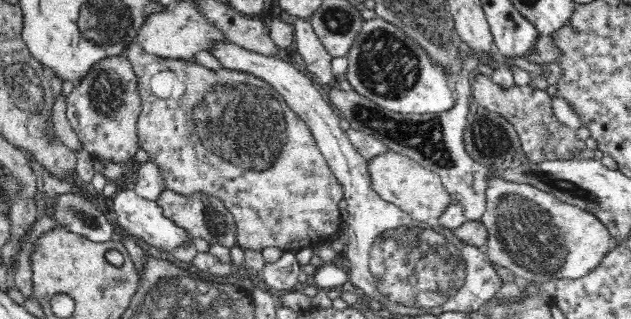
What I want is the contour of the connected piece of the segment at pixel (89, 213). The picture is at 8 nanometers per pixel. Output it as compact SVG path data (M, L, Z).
M78 192L62 194L56 198L57 208L46 209L45 194L36 194L40 214L46 210L55 210L55 217L59 222L76 234L81 234L94 242L110 241L113 229L106 218L106 211L102 207L90 204L84 196Z

